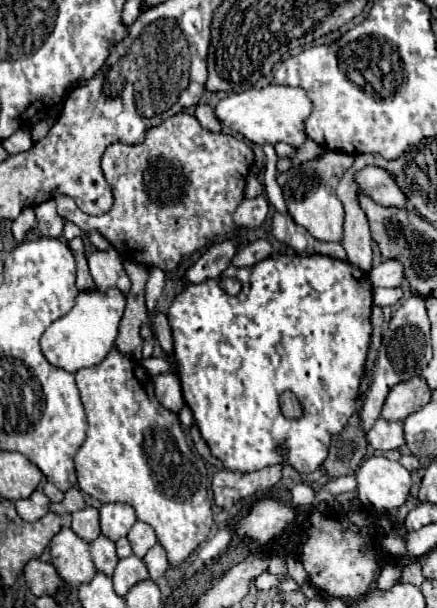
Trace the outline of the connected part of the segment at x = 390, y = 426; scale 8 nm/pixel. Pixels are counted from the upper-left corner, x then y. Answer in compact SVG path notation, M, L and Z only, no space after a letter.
M378 419L366 439L374 449L400 449L404 445L404 425L400 421Z

